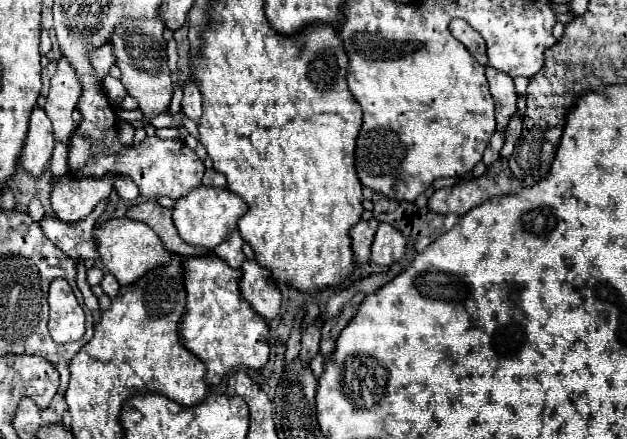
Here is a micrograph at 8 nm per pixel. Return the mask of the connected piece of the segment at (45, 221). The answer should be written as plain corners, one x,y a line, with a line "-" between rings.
101,201
93,209
93,213
87,215
85,219
81,219
77,225
61,223
57,217
49,217
49,215
45,215
39,221
39,225
45,231
47,239
53,241
71,259
99,259
97,243
93,239
93,231
95,231
97,217
105,209
105,203
107,201

